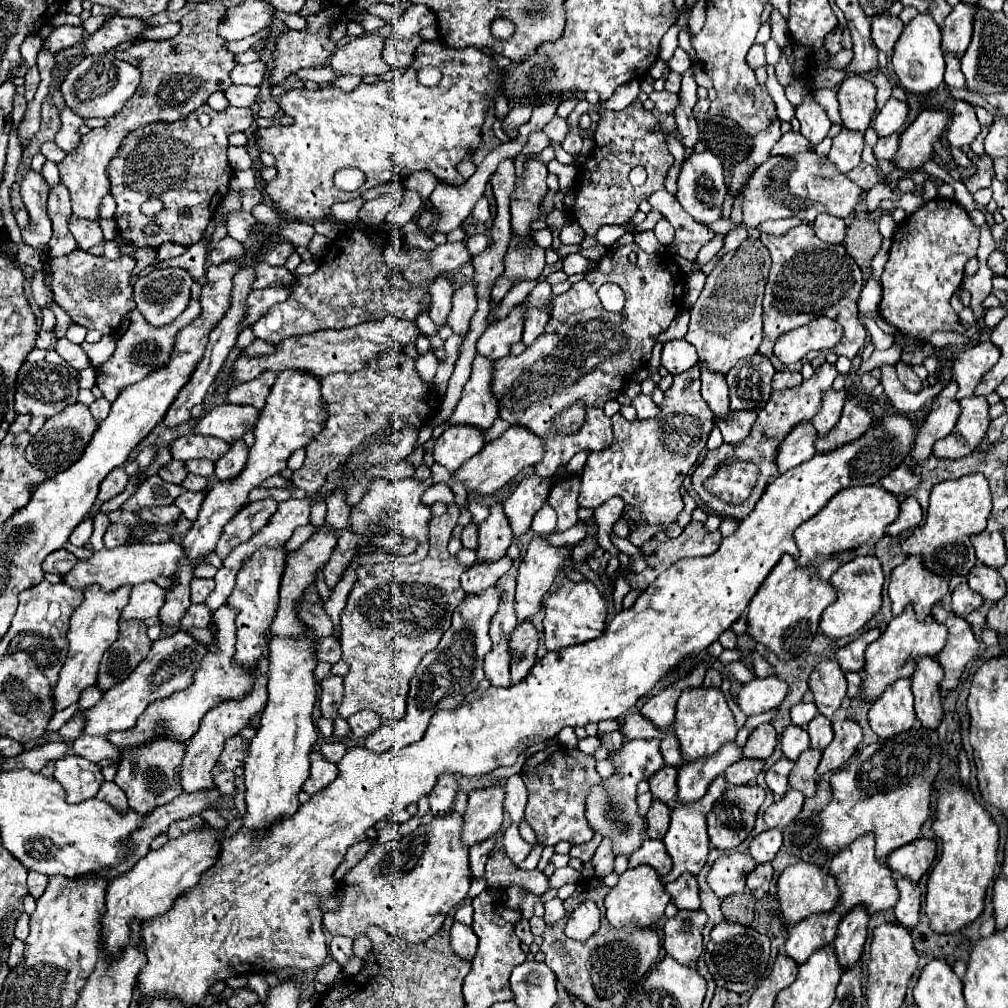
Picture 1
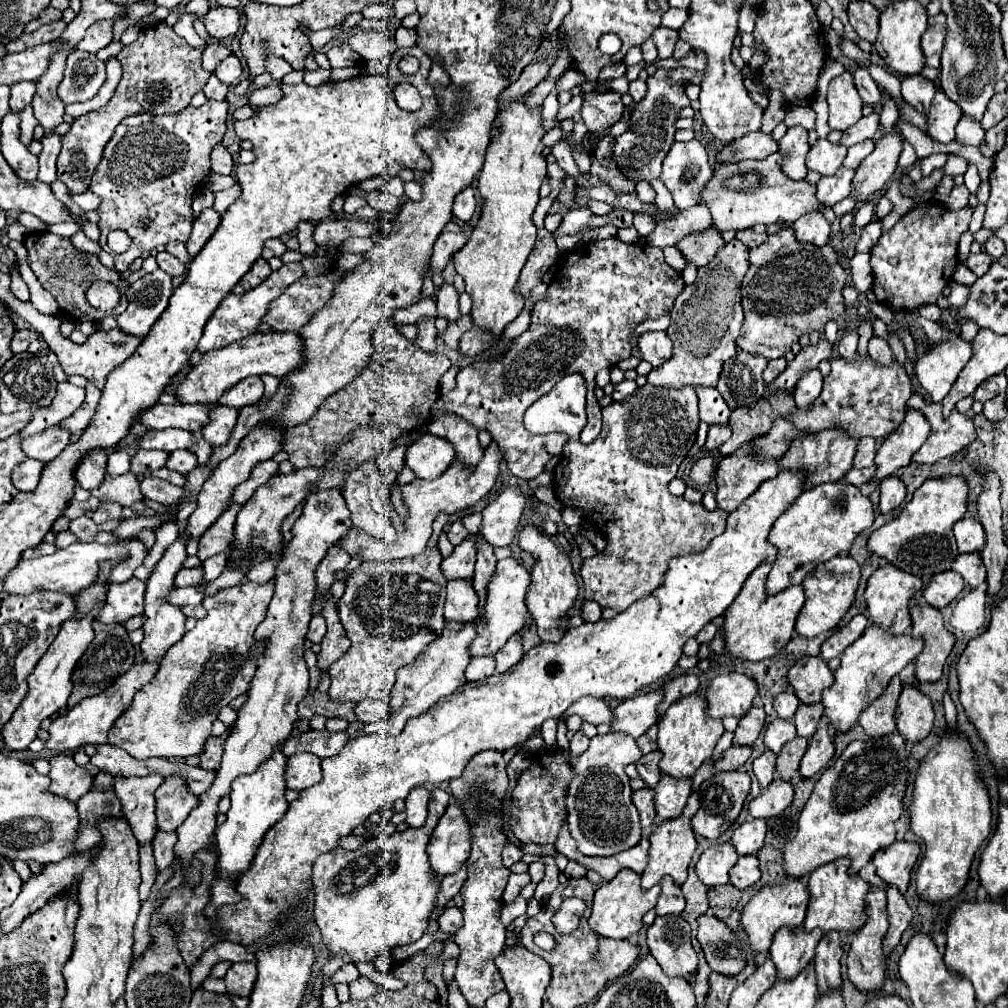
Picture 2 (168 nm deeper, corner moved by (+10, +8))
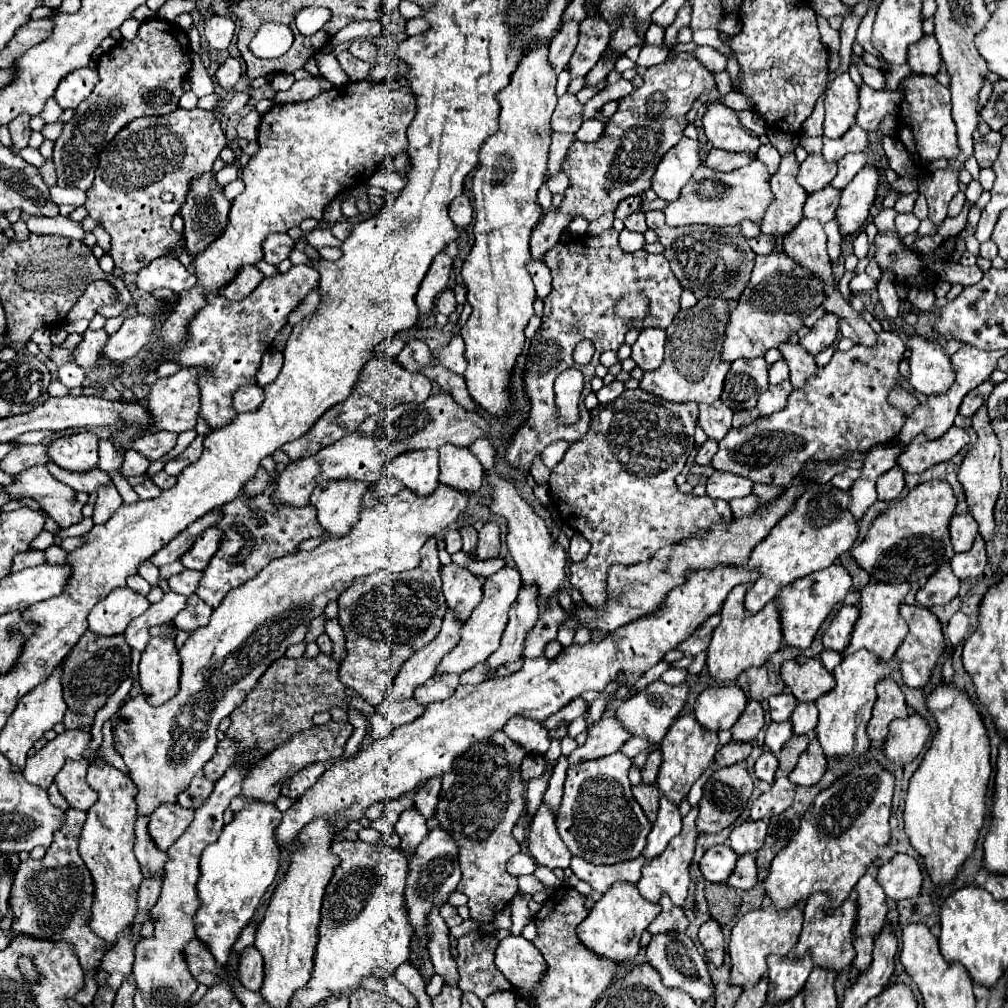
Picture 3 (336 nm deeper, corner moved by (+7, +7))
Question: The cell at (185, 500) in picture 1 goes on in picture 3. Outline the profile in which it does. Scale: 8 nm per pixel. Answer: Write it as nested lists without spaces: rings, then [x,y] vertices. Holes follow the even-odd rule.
[[[145,479],[143,483],[135,485],[133,489],[135,489],[135,493],[139,495],[139,499],[155,499],[155,497],[159,497],[159,495],[163,493],[163,489],[157,487],[151,479]]]

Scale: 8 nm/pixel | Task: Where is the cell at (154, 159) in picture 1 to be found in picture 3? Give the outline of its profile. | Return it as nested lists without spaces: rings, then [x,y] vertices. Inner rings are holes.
[[[177,109],[161,117],[133,119],[101,151],[85,207],[111,235],[109,255],[119,269],[137,273],[153,259],[181,247],[183,235],[173,231],[173,215],[185,203],[191,181],[211,171],[223,147],[227,139],[213,111]]]

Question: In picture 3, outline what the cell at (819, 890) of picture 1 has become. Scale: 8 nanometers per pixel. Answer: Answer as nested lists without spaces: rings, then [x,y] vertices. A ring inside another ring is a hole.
[[[795,903],[793,907],[787,907],[787,909],[779,909],[779,911],[775,911],[775,907],[769,905],[763,909],[753,909],[753,911],[745,913],[739,919],[739,923],[733,927],[731,941],[729,941],[731,985],[739,985],[743,989],[753,987],[767,971],[765,957],[769,953],[787,955],[799,939],[801,925],[803,925],[803,909],[799,903]]]

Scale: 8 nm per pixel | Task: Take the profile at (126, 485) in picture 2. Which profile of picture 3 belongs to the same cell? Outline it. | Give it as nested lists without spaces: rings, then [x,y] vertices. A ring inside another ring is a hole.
[[[49,463],[47,469],[51,471],[51,475],[55,475],[59,481],[67,483],[75,491],[97,493],[97,489],[101,485],[113,485],[113,479],[105,471],[101,471],[101,469],[89,471],[87,475],[67,475],[67,471],[59,471],[59,467],[55,467],[55,463]]]

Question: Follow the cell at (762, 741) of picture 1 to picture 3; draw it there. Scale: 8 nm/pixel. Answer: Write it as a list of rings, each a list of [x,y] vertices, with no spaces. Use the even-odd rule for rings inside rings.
[[[749,701],[743,715],[739,717],[739,721],[731,727],[731,733],[733,733],[733,739],[739,741],[739,743],[749,743],[757,737],[757,733],[763,729],[765,725],[765,713],[763,713],[763,707],[761,703],[757,701]]]

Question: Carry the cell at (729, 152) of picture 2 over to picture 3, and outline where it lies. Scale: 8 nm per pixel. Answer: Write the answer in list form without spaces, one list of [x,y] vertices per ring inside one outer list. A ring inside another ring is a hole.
[[[711,149],[705,163],[713,169],[719,169],[719,171],[735,171],[751,161],[753,161],[753,155],[749,151],[731,153],[731,151],[723,151],[723,149]]]

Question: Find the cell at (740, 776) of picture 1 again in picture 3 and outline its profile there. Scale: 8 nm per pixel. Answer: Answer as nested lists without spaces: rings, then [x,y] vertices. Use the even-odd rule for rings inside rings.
[[[731,741],[715,753],[715,763],[717,767],[729,767],[735,763],[743,763],[749,757],[749,753],[751,753],[751,743]]]

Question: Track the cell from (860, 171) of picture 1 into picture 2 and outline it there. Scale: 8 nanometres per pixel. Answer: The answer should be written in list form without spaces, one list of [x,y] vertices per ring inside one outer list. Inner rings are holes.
[[[838,168],[836,174],[832,176],[824,176],[818,180],[816,184],[816,198],[822,206],[834,206],[836,202],[844,200],[850,190],[852,190],[852,176],[854,176],[854,170],[850,168]]]

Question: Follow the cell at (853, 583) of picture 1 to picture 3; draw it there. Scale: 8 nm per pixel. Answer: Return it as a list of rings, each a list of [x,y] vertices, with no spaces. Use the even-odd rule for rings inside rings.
[[[835,563],[821,571],[815,571],[807,577],[797,579],[795,583],[783,587],[783,591],[779,591],[779,595],[775,597],[781,607],[783,641],[787,645],[793,645],[799,649],[809,647],[813,643],[815,633],[819,631],[819,627],[827,619],[827,615],[833,611],[833,607],[845,599],[849,587],[851,587],[851,575],[841,563]]]

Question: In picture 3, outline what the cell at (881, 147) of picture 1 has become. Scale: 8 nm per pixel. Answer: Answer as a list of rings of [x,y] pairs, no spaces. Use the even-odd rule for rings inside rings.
[[[859,151],[859,153],[847,153],[841,161],[839,161],[839,173],[837,177],[831,181],[833,187],[837,189],[843,189],[851,179],[853,175],[867,163],[867,153],[865,151]]]

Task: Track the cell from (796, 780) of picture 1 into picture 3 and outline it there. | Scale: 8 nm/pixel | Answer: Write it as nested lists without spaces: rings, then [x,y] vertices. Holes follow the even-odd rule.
[[[793,735],[785,743],[783,751],[777,755],[777,759],[779,759],[779,771],[785,773],[785,775],[789,775],[795,769],[797,759],[807,749],[807,745],[809,745],[809,737],[807,735]]]

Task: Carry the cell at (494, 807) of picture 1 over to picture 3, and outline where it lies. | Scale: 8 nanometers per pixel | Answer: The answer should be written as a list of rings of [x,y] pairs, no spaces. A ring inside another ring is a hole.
[[[435,825],[429,835],[421,841],[421,845],[415,849],[411,863],[409,863],[409,883],[405,891],[407,899],[407,911],[411,911],[411,923],[415,923],[415,935],[421,943],[421,947],[427,945],[427,913],[433,909],[433,905],[439,905],[449,899],[449,895],[455,891],[455,887],[461,881],[461,867],[459,867],[459,845],[457,841],[439,825]]]

